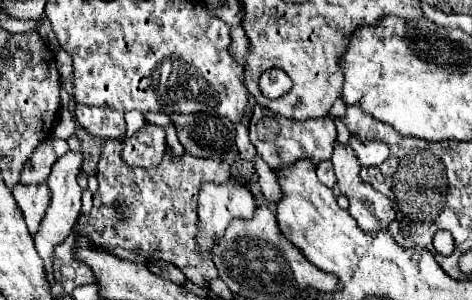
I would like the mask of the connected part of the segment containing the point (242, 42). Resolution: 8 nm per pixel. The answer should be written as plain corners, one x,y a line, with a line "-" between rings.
235,26
231,28
231,56
245,66
245,52
249,52
249,40
245,40
245,30

